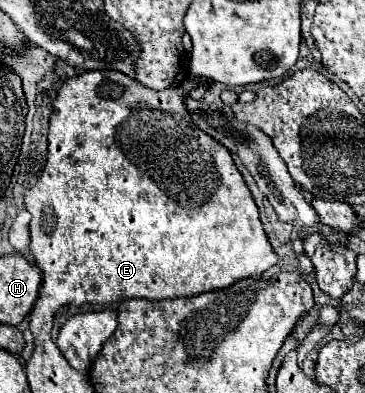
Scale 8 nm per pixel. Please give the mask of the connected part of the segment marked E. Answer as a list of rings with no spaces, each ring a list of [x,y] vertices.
[[[92,70],[84,72],[80,76],[74,76],[66,80],[54,100],[52,116],[50,116],[50,132],[48,132],[48,160],[46,168],[42,172],[42,178],[36,186],[32,186],[26,192],[26,210],[32,214],[30,220],[30,250],[36,258],[38,268],[42,270],[42,290],[40,296],[30,312],[30,328],[34,336],[50,336],[50,328],[54,322],[54,312],[64,304],[118,304],[120,300],[130,298],[148,298],[148,300],[160,300],[160,298],[178,298],[178,296],[198,296],[202,292],[210,290],[222,290],[232,284],[236,284],[240,278],[250,278],[266,272],[270,266],[276,264],[276,254],[272,246],[268,244],[268,238],[262,230],[258,208],[252,200],[252,194],[248,186],[242,180],[242,174],[232,162],[230,152],[220,146],[216,140],[212,140],[208,134],[200,132],[188,120],[188,112],[184,112],[184,96],[196,86],[190,80],[184,80],[184,86],[168,88],[168,90],[152,90],[144,84],[124,76],[122,72],[112,70]]]

